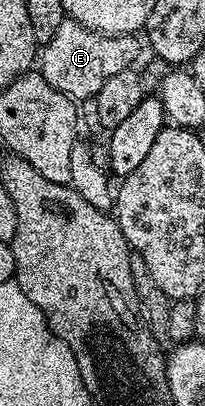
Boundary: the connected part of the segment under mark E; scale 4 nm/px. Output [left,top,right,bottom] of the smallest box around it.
[38,18,140,101]

